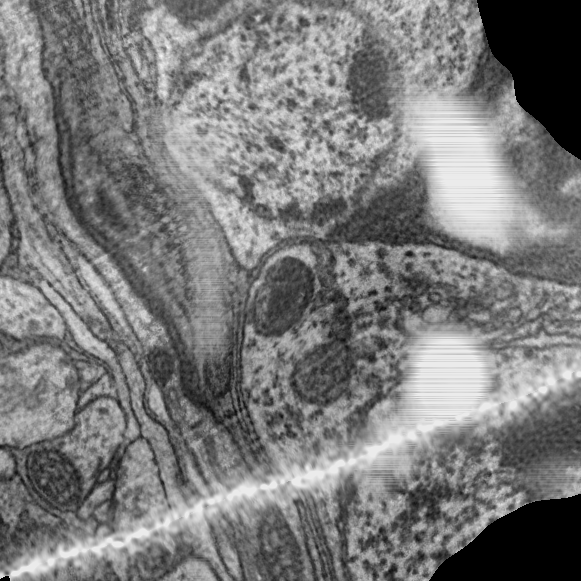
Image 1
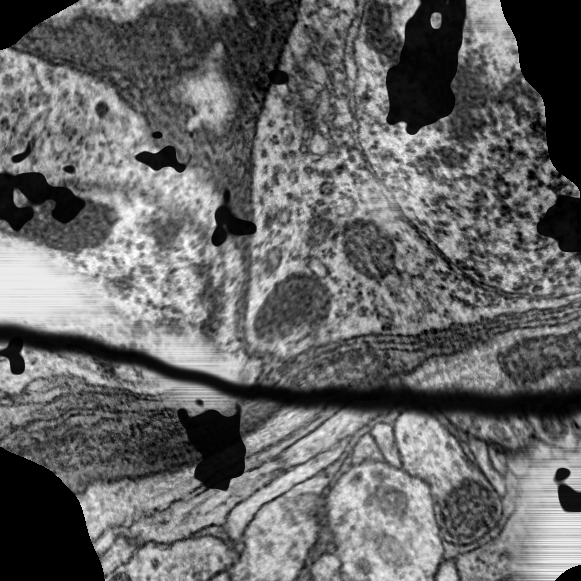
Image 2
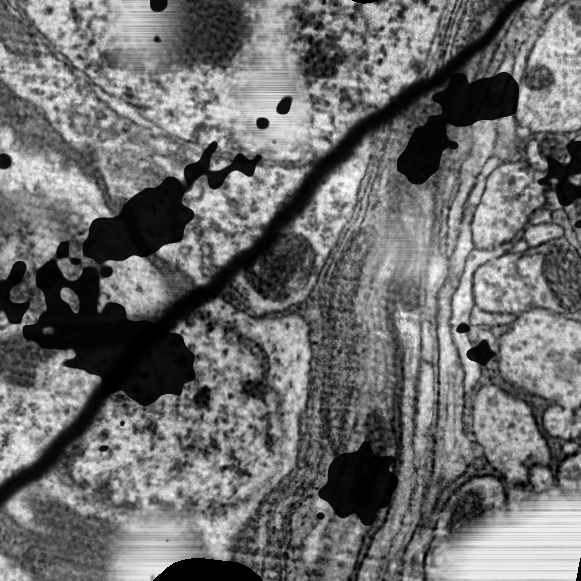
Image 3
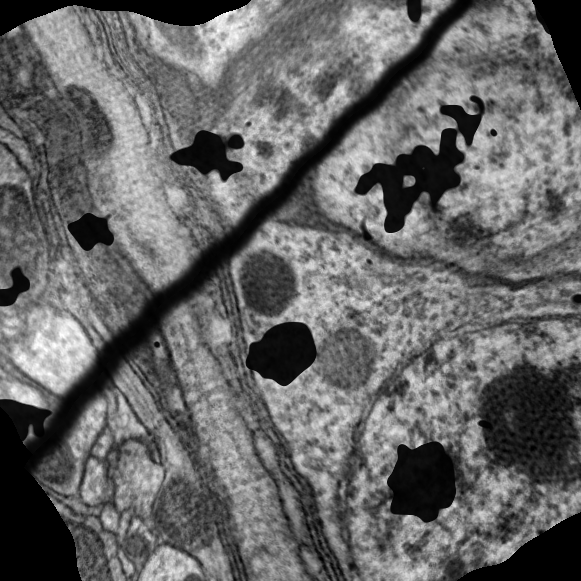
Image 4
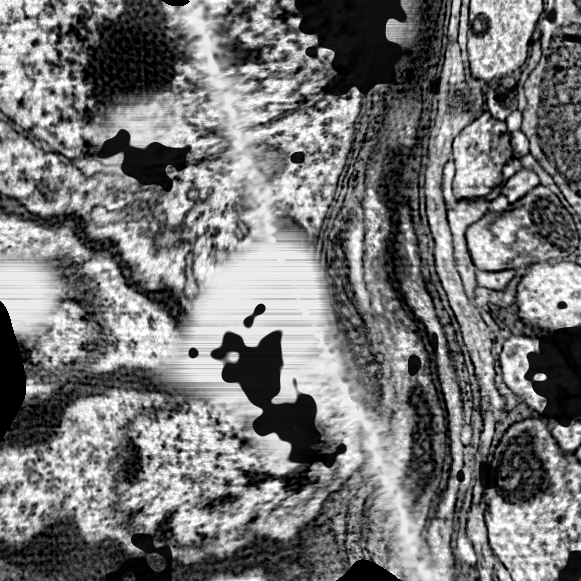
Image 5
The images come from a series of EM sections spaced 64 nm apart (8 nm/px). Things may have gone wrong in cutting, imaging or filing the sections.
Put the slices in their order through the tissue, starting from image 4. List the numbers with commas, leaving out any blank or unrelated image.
4, 5, 3, 1, 2

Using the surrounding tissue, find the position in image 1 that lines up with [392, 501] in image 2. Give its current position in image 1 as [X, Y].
[51, 397]

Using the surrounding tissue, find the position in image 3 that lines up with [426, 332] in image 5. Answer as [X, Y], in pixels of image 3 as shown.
[405, 356]

